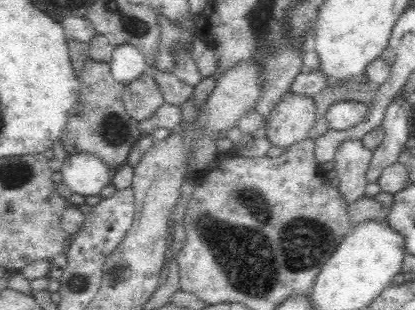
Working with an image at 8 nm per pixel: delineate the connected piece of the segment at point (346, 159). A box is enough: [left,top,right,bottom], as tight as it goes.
[335,140,373,204]

